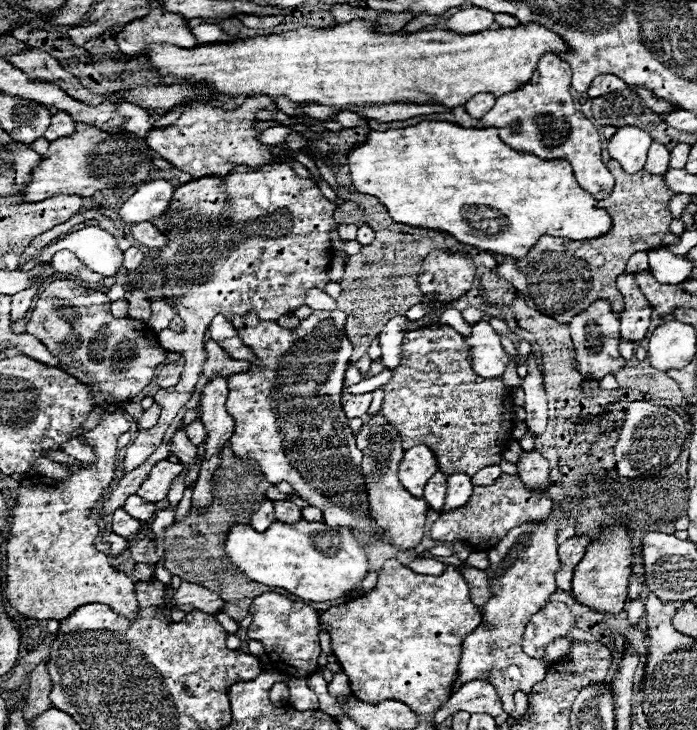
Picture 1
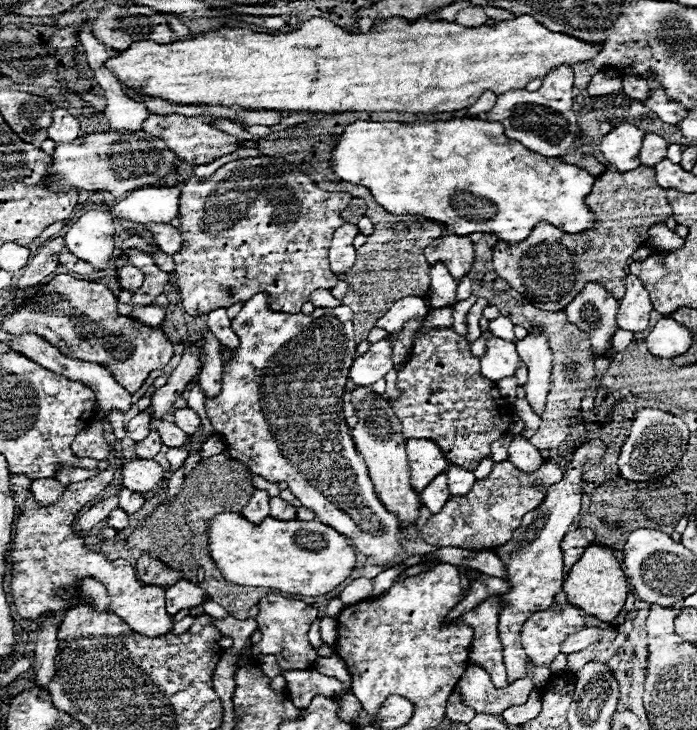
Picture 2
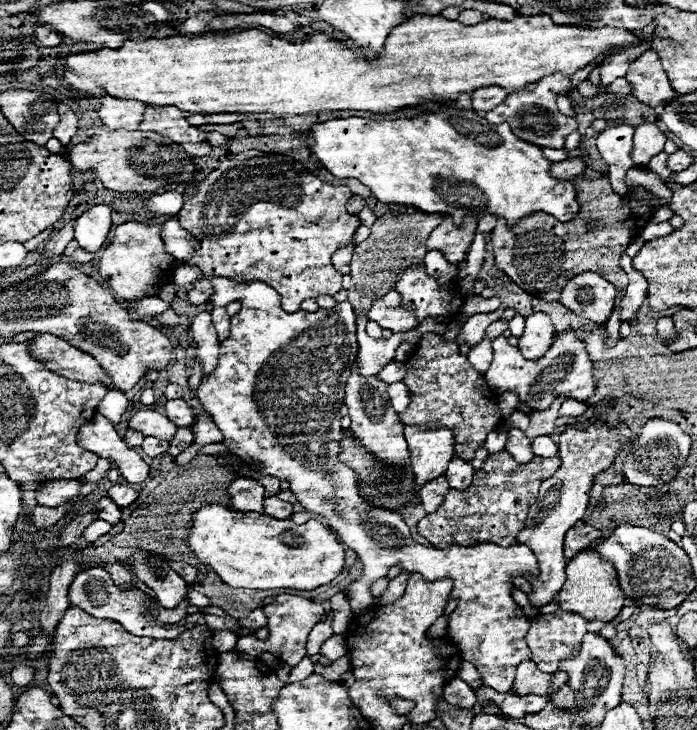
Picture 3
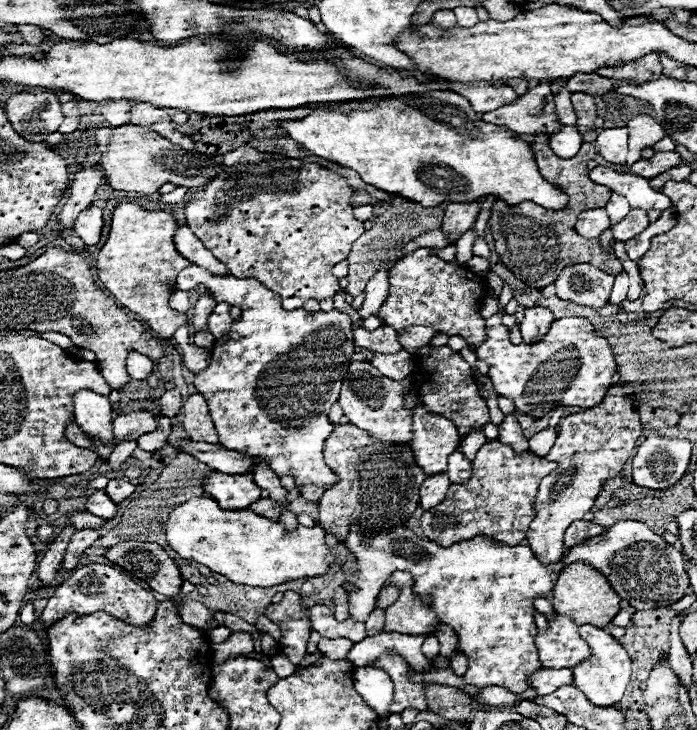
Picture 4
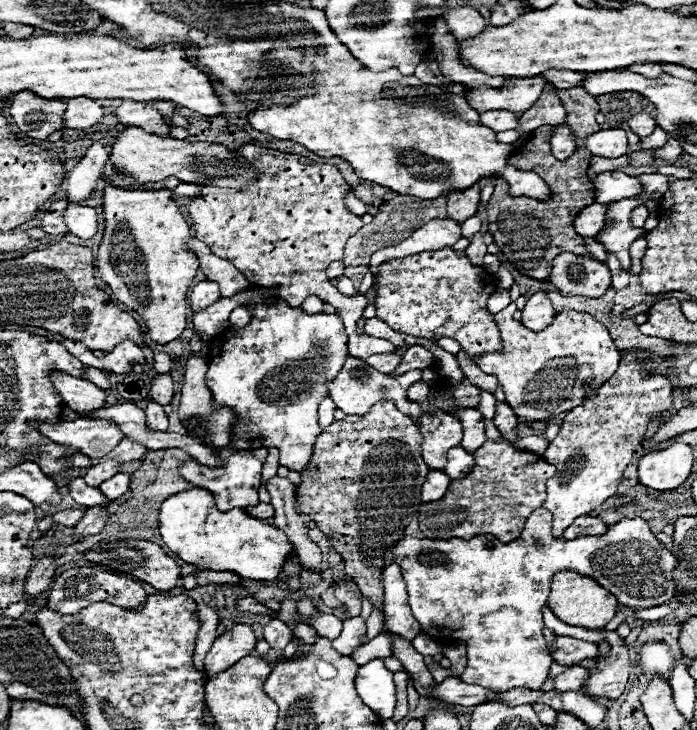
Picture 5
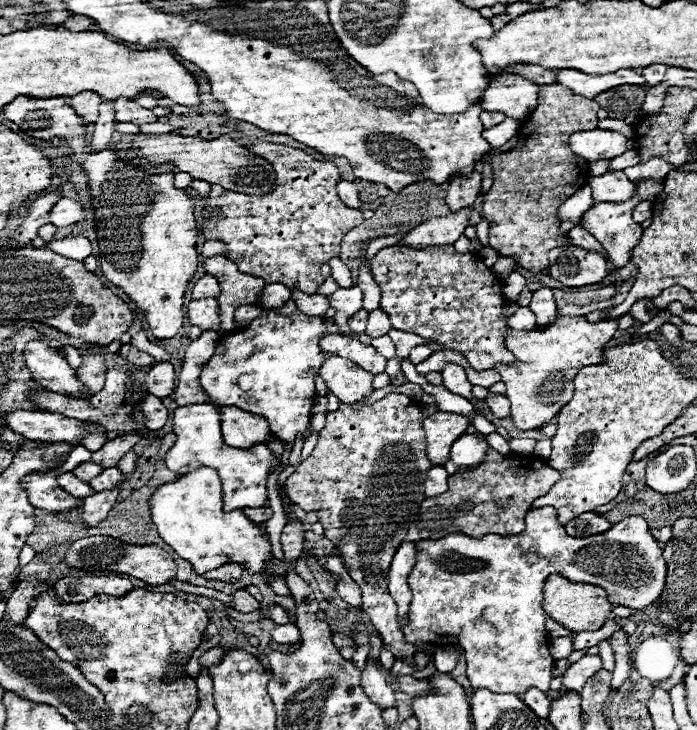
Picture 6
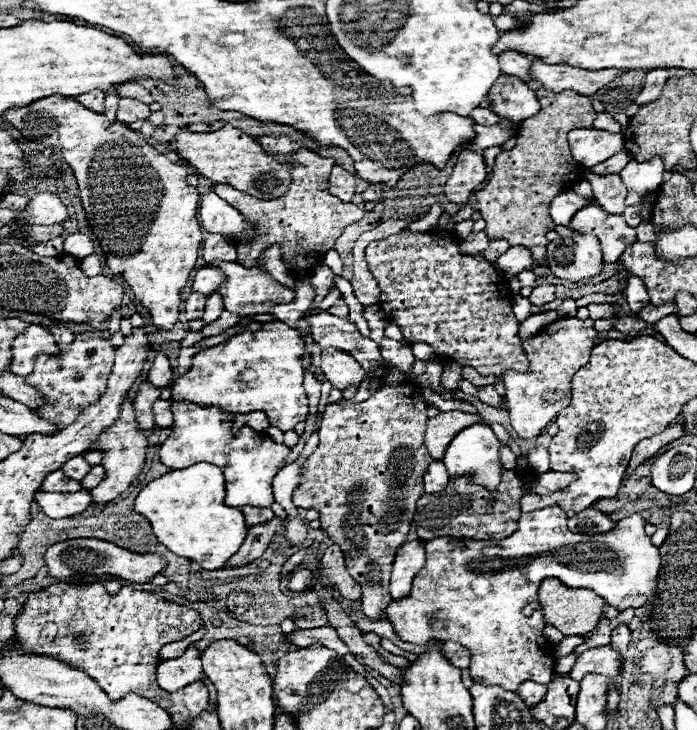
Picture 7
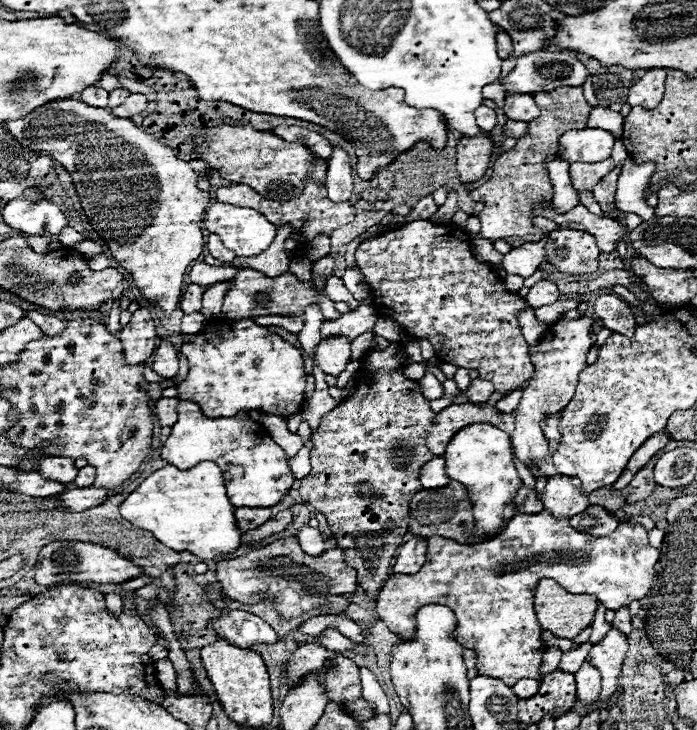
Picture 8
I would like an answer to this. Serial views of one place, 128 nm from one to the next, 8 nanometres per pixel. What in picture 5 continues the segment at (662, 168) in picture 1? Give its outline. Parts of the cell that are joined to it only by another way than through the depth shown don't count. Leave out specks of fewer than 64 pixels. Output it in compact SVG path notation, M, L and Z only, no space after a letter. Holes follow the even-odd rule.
M640 112L640 114L636 114L636 116L632 116L628 120L628 126L632 128L634 134L638 134L640 138L644 138L644 136L648 136L656 128L656 120L650 114ZM593 156L590 161L590 166L596 174L604 171L614 171L626 166L628 158L621 156L619 158L610 159L600 156Z

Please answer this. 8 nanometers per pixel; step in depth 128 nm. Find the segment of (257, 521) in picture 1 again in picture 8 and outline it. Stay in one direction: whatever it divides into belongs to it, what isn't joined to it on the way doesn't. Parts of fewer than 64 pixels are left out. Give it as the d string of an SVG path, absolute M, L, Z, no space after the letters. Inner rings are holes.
M190 400L178 404L178 422L162 446L162 458L180 470L188 470L198 462L212 460L224 470L230 502L240 508L270 508L278 504L294 484L284 450L270 438L266 428L240 412L234 418L208 418L200 406Z

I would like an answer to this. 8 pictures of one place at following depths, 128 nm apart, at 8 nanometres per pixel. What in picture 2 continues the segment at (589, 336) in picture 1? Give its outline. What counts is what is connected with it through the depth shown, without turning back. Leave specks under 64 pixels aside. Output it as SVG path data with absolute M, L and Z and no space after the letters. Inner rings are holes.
M598 282L586 284L576 298L566 306L568 320L590 334L594 356L610 350L610 340L616 332L618 300Z

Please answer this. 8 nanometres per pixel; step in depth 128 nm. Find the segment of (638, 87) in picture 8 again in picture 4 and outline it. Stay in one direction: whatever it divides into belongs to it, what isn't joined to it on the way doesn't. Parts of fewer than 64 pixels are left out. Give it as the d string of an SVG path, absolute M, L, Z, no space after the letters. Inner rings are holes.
M646 54L640 60L634 60L623 67L606 67L596 70L596 74L614 80L636 80L636 82L646 82L646 80L656 80L662 74L662 66L658 60L658 54Z

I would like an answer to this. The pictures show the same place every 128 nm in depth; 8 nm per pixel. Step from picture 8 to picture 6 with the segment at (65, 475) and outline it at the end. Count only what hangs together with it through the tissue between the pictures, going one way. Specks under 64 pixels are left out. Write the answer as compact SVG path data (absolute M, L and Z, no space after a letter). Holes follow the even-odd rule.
M80 462L80 464L72 470L72 474L74 474L76 478L82 478L84 482L88 482L88 478L98 476L100 470L104 470L104 468L98 466L98 464L94 464L94 462Z

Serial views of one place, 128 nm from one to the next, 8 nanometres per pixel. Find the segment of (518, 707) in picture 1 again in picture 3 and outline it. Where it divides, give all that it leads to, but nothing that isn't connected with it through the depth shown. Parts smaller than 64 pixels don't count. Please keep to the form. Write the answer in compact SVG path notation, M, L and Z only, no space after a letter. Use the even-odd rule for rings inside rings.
M466 660L460 662L458 678L464 680L464 682L468 682L472 688L480 688L480 686L482 686L482 682L480 682L480 674L478 674L476 668L474 668L470 662L466 662ZM526 660L518 666L512 694L516 694L516 696L526 696L526 694L546 696L550 692L550 686L552 686L552 674L542 674L542 670L538 670L532 660Z

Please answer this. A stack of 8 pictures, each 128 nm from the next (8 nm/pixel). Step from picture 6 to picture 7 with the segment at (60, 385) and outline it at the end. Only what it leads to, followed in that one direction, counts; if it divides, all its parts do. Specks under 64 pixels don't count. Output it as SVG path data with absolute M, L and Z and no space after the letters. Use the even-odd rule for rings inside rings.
M30 324L22 334L18 334L18 338L14 338L12 342L12 362L10 362L10 370L18 376L26 376L32 374L32 364L34 358L40 352L58 352L58 344L54 342L52 334L40 326L40 324Z

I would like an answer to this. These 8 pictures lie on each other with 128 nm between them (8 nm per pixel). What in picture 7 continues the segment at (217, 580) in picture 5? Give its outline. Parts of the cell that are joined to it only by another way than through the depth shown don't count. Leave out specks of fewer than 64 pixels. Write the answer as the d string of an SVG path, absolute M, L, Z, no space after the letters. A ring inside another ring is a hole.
M272 518L270 522L264 522L262 526L254 526L248 528L248 534L240 546L240 550L226 562L228 568L232 566L244 566L250 564L252 560L260 558L262 552L268 548L268 544L272 542L272 538L286 526L286 520L280 518Z

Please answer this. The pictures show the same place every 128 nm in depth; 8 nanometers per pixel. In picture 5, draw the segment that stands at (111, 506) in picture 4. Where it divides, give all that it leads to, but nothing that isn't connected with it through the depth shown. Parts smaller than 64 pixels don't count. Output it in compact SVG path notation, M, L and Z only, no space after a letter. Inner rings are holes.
M72 478L68 482L68 490L70 490L70 496L82 506L106 506L108 504L108 498L102 496L98 488L88 486L84 478Z

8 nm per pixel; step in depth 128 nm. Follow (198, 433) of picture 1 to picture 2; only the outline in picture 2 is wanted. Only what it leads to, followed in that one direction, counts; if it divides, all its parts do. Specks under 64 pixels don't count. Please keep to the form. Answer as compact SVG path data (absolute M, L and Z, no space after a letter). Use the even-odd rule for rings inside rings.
M176 408L174 410L174 422L186 432L186 434L194 434L200 426L200 418L192 408Z

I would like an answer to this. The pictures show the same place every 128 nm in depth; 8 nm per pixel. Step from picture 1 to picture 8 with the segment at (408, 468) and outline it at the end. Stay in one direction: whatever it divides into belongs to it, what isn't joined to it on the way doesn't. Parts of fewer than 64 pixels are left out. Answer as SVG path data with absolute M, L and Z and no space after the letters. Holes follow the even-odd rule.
M492 402L486 404L452 404L440 410L434 418L434 426L426 438L426 446L436 454L442 456L446 450L446 442L462 428L474 422L488 422L488 424L502 424L504 414L494 408Z

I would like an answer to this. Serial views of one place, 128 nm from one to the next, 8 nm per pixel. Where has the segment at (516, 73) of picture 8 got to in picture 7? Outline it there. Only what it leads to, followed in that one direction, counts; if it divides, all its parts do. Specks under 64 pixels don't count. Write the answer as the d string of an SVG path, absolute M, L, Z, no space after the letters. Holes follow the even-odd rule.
M540 58L532 60L530 76L536 84L546 84L548 90L576 90L582 96L592 96L596 90L606 86L610 80L622 76L622 70L582 70L576 66L554 66Z

